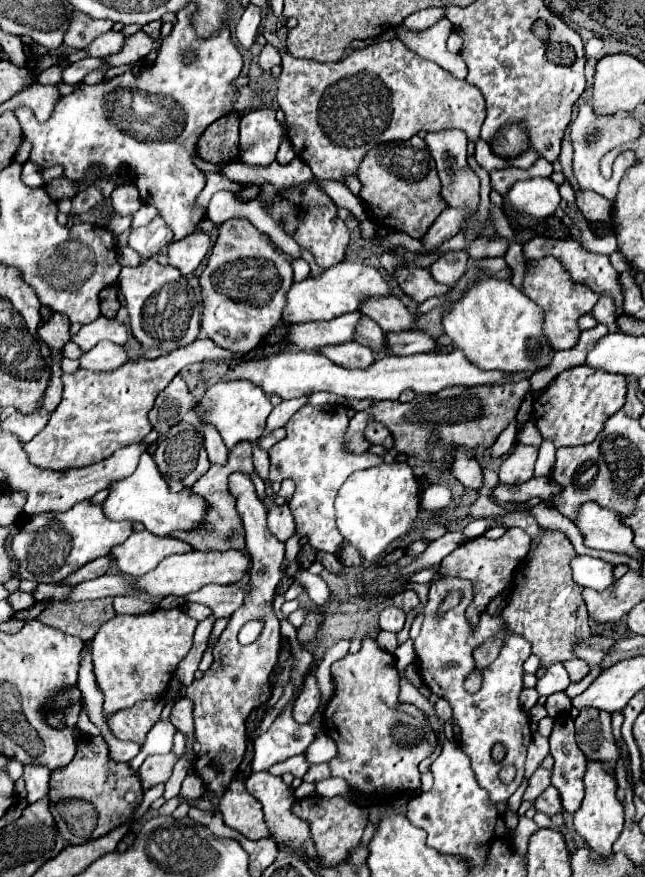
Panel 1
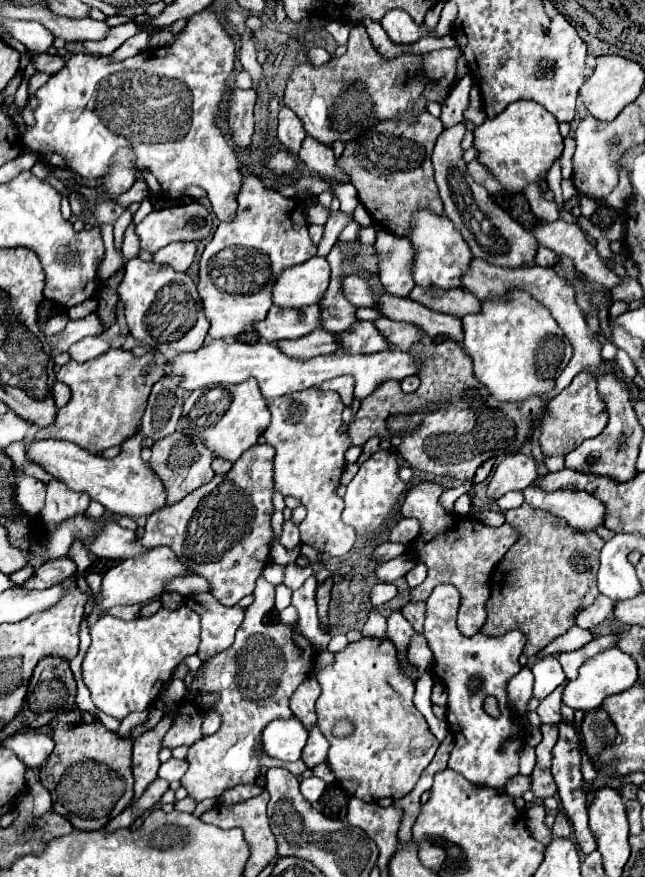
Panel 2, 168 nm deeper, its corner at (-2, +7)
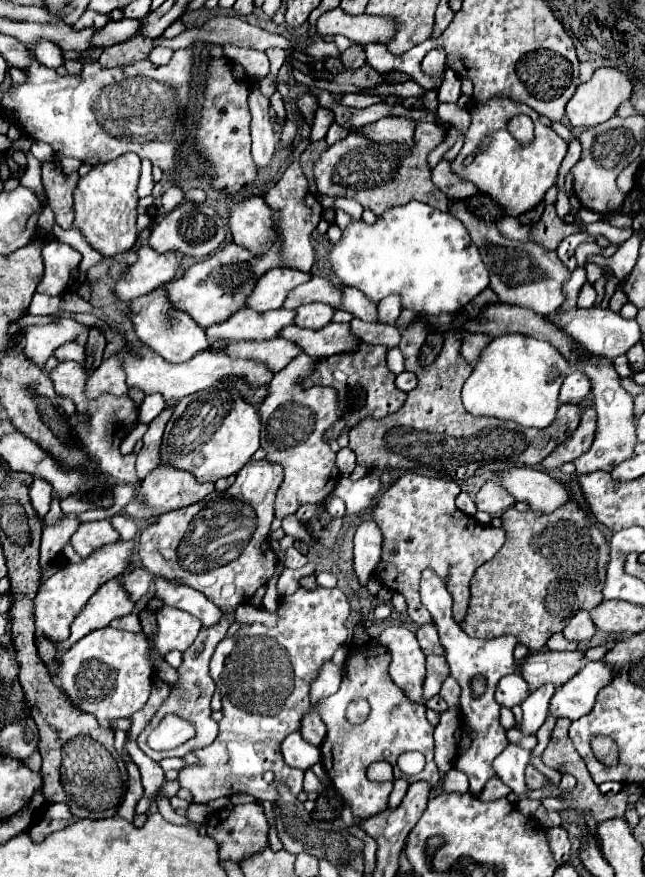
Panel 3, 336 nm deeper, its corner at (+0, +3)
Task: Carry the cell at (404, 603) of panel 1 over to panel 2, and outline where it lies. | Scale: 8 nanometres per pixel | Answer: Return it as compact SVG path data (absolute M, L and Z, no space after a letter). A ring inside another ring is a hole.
M407 603L403 607L403 615L407 621L413 625L417 633L423 633L423 623L425 623L425 603Z

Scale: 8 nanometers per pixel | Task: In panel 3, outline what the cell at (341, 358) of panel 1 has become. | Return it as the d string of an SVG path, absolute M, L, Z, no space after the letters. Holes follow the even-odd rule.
M283 337L271 341L237 341L229 343L225 351L231 353L231 357L251 357L255 361L267 361L267 365L275 369L275 373L303 353L299 345Z

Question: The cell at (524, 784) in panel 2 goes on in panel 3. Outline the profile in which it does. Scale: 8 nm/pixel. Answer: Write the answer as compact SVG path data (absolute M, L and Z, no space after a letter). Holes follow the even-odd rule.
M493 777L491 781L487 781L485 789L481 791L481 799L483 801L493 801L493 799L501 799L501 797L507 797L511 793L511 789L499 779L499 777Z

